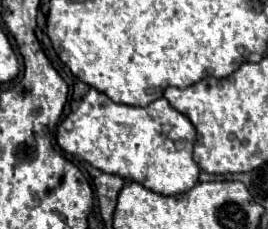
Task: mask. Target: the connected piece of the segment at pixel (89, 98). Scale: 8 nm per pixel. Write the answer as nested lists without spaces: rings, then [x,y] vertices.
[[[90,89],[80,107],[60,123],[56,141],[66,153],[88,161],[92,167],[136,181],[160,195],[178,195],[198,183],[200,167],[192,159],[196,129],[164,97],[148,107],[132,107],[114,103],[104,93]]]

